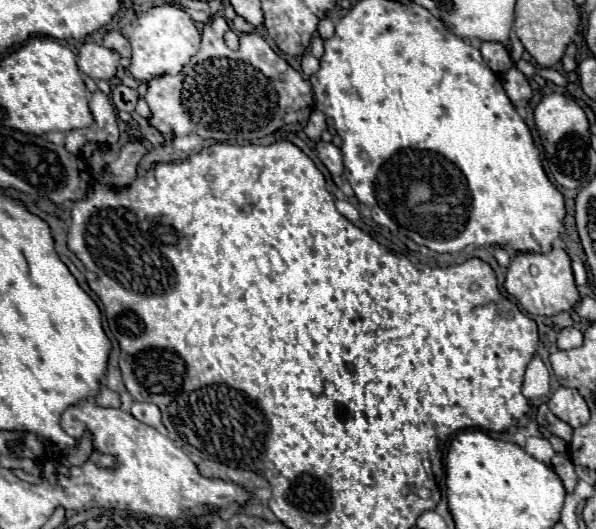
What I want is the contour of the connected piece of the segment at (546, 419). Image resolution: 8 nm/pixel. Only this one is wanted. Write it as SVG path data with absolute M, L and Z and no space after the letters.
M542 404L542 406L538 408L538 416L536 416L536 420L538 420L538 424L544 426L550 434L560 436L564 442L570 440L570 430L572 430L572 428L570 428L566 422L558 420L558 418L548 410L546 404Z

